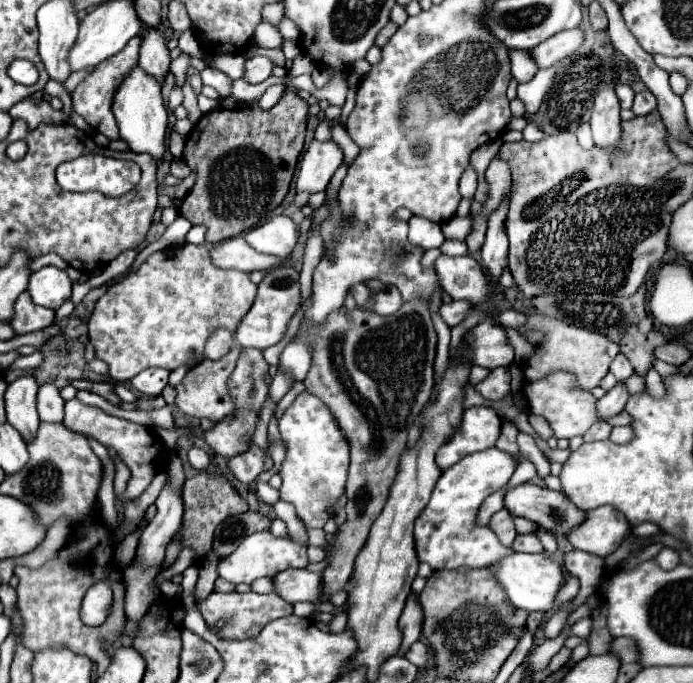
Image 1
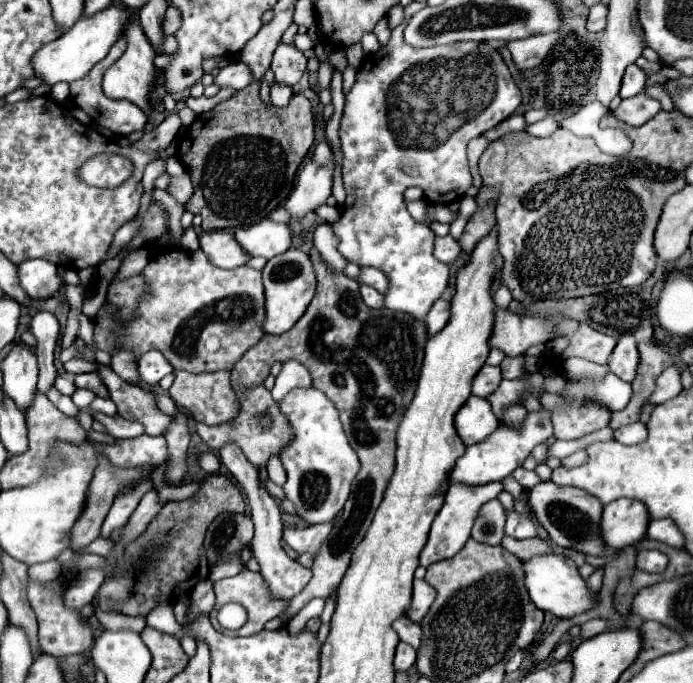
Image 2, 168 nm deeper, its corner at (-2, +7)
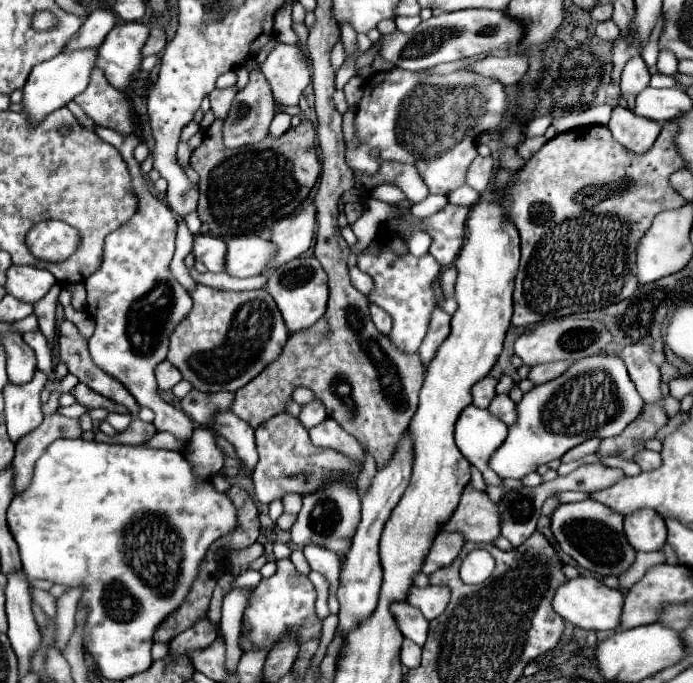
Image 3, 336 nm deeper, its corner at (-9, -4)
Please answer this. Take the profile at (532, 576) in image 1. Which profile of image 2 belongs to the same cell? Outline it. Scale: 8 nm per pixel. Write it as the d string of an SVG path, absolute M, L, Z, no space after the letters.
M544 554L544 556L532 556L530 560L522 562L524 568L524 586L536 604L536 608L544 612L552 612L558 618L570 618L580 612L586 612L594 606L596 594L590 592L584 584L584 580L578 574L576 564L560 554Z

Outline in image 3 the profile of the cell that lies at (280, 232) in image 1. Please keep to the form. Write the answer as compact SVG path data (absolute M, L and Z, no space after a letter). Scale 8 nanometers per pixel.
M239 235L239 237L231 237L227 241L227 255L225 255L225 273L231 277L251 277L251 275L259 275L259 271L263 271L263 267L267 267L267 259L271 259L271 251L275 251L275 247L271 247L269 241L257 237L257 235Z

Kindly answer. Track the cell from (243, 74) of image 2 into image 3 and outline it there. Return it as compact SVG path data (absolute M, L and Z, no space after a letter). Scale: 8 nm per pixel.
M229 87L229 89L213 89L209 93L209 99L211 99L211 109L215 113L215 119L225 119L229 107L231 107L231 99L235 97L237 89L235 87Z

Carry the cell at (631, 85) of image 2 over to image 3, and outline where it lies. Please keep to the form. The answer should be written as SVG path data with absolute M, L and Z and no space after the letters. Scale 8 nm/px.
M635 55L627 61L623 73L621 73L621 93L623 97L627 95L637 95L639 91L643 91L649 85L649 69L645 65L645 61L641 59L641 55Z

